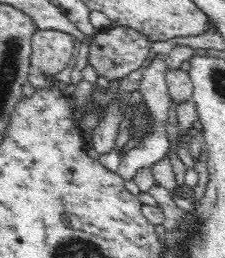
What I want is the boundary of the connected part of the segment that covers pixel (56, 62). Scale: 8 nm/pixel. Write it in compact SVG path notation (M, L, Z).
M36 29L30 39L30 65L47 76L54 76L68 67L76 55L78 38L50 29Z

